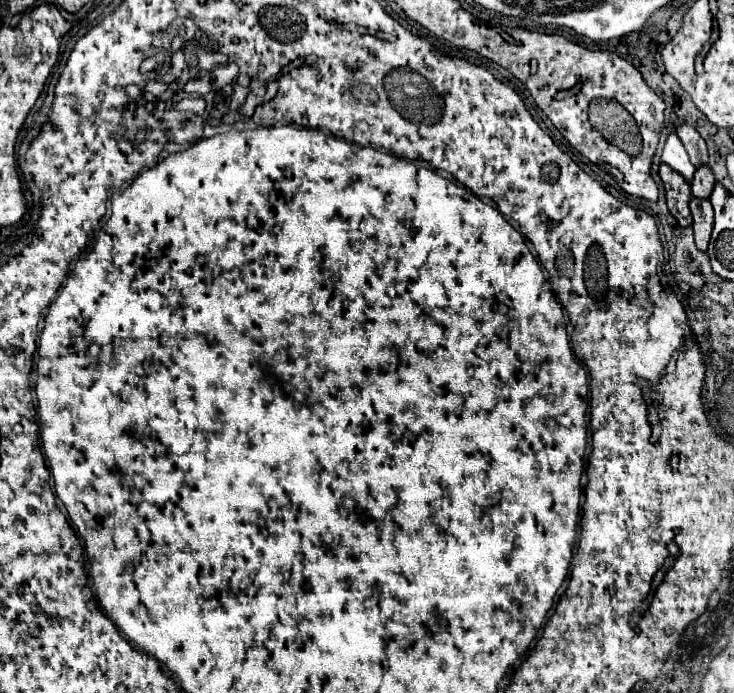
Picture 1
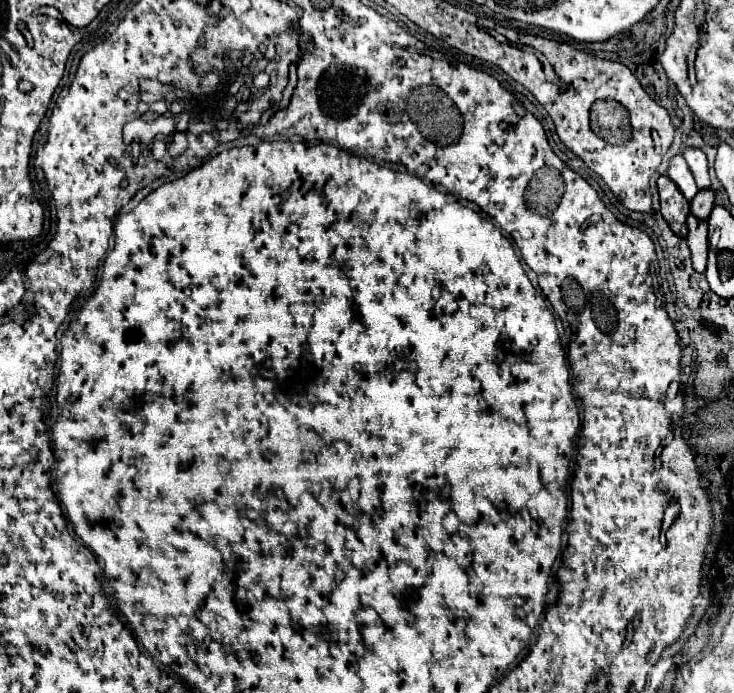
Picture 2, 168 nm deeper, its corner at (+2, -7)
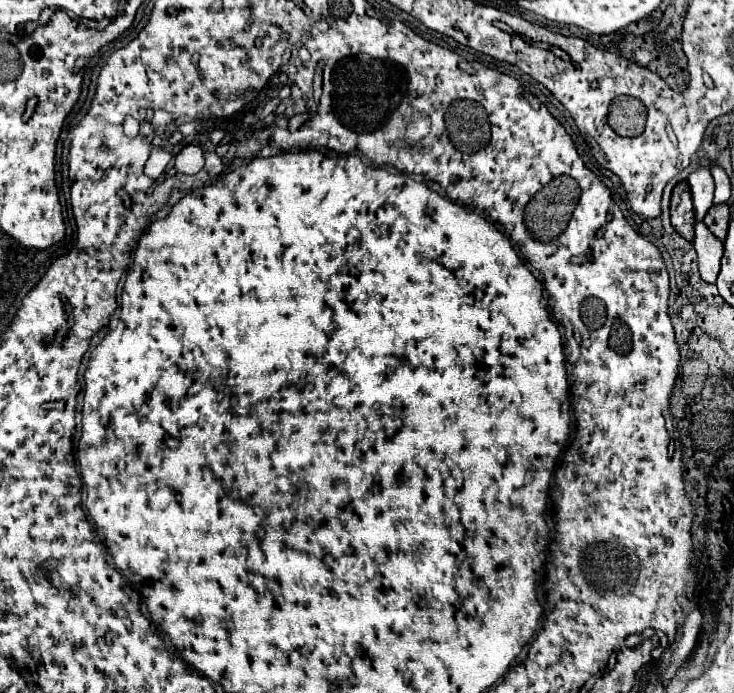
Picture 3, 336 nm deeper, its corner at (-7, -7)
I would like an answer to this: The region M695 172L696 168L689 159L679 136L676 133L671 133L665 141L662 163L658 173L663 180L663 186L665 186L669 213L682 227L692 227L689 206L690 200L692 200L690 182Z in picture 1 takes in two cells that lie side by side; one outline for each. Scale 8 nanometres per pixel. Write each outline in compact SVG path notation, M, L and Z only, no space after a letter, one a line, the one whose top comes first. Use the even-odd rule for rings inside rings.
M671 133L665 141L665 148L662 151L662 163L678 172L687 182L691 182L696 172L695 166L693 166L676 133Z
M665 163L659 167L659 176L665 186L665 197L669 213L675 217L675 220L682 227L692 227L692 217L690 211L690 200L692 200L692 191L690 182L683 179L678 172Z

